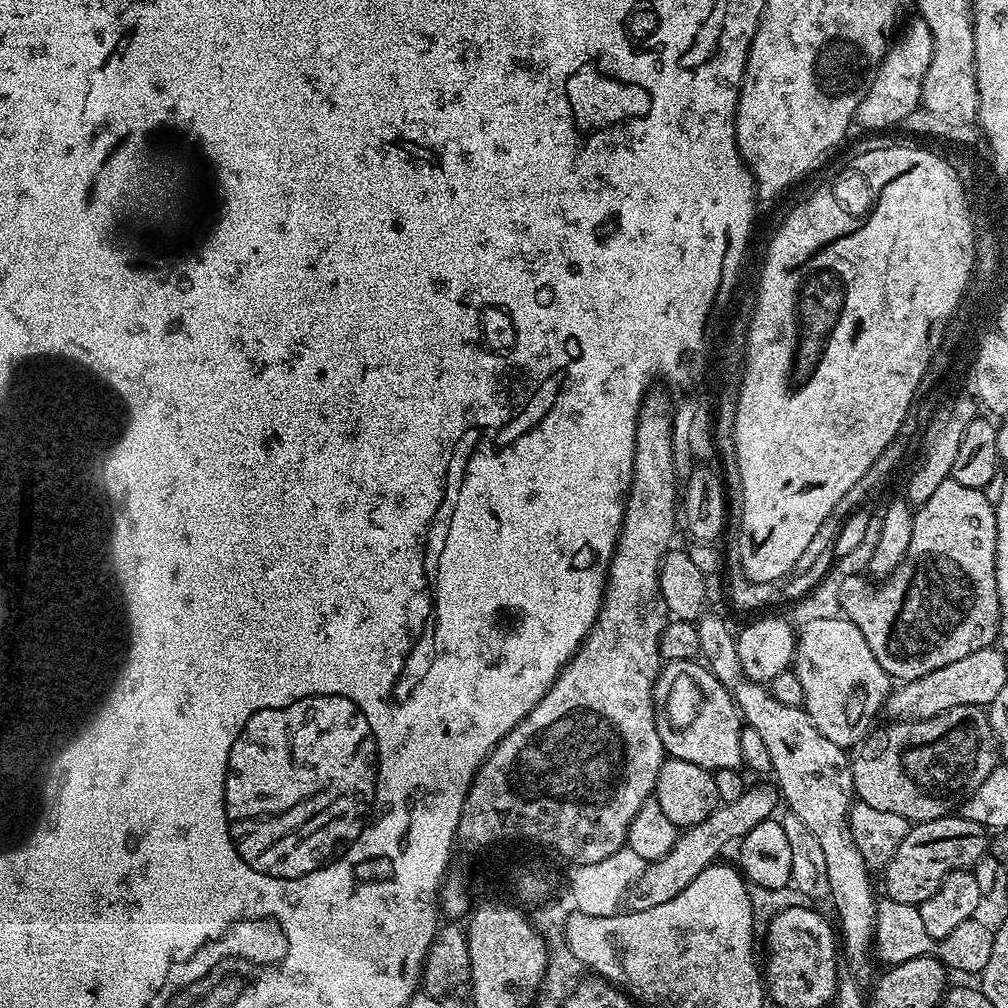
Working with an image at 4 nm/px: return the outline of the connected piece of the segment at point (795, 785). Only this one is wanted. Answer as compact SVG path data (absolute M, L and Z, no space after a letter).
M711 610L701 612L695 626L700 643L699 655L706 661L706 667L731 691L743 723L758 730L767 747L773 762L771 775L783 803L788 803L787 811L798 814L798 818L802 818L802 823L818 837L822 845L826 857L830 904L836 907L836 914L840 918L838 934L842 939L842 956L846 964L848 959L852 967L851 975L857 981L864 982L871 974L874 963L873 940L878 896L872 893L873 873L862 858L858 846L854 846L854 838L850 834L848 811L852 809L854 793L849 753L830 742L830 738L826 738L818 726L814 726L810 714L803 708L782 706L782 702L778 702L778 698L774 698L765 685L742 678L736 637L733 629L728 629L727 622L718 613Z

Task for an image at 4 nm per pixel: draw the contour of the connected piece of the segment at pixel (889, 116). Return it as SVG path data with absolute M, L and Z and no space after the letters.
M913 18L904 29L899 29L900 37L888 45L884 63L876 69L869 85L868 93L856 111L856 120L864 128L892 128L900 126L903 119L921 107L924 75L928 72L930 58L934 54L934 38L930 26L924 20Z

